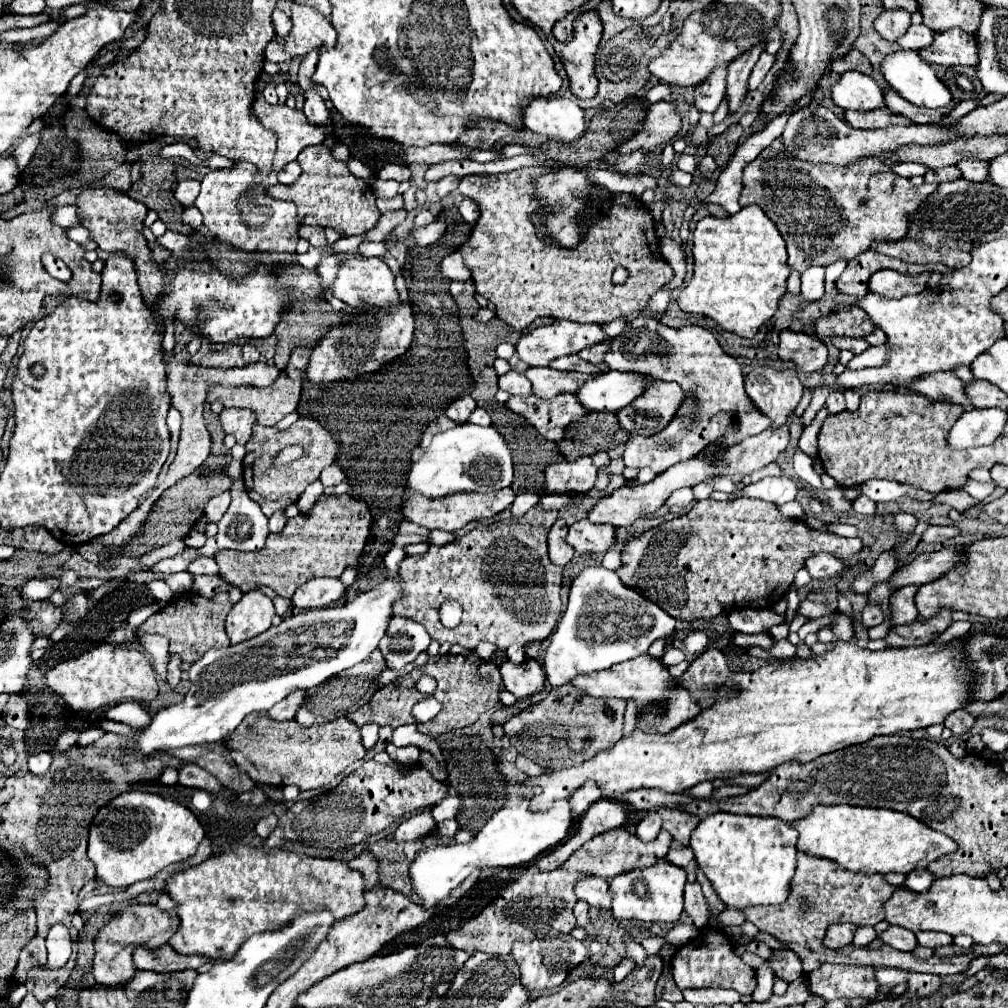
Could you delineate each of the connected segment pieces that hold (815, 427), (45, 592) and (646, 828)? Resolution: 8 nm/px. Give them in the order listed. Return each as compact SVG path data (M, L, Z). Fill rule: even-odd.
M821 408L821 410L817 412L815 420L813 420L809 426L805 426L805 430L803 430L801 438L799 438L797 448L799 448L801 452L805 452L807 456L817 456L817 434L819 434L821 424L825 422L827 416L829 416L827 408Z
M31 580L22 587L21 595L27 600L43 600L54 592L53 587L46 581Z
M649 812L637 826L637 836L643 840L643 842L651 842L657 838L661 830L661 816L657 812Z

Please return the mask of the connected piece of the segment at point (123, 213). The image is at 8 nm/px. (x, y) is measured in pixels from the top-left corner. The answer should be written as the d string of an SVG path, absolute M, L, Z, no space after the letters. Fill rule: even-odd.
M99 186L99 188L89 188L89 190L91 192L81 192L77 196L77 208L79 208L77 214L79 214L81 226L85 226L89 230L91 240L95 240L101 250L125 252L135 260L141 292L143 292L147 302L153 302L157 298L157 294L163 290L163 284L169 282L169 278L153 262L151 250L147 248L147 240L141 232L143 216L147 214L145 204L139 204L137 200L129 198L127 194L123 194L111 186Z

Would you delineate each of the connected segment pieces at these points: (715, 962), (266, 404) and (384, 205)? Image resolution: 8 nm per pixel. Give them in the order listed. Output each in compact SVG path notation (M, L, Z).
M703 930L699 940L681 946L675 954L675 984L679 990L687 988L724 988L737 992L753 992L757 980L755 972L733 950L729 938L719 930Z
M303 346L293 348L289 364L281 370L279 380L271 388L263 388L263 390L261 388L247 388L247 386L243 386L243 388L213 388L209 392L207 400L209 400L209 404L219 400L225 408L233 408L233 406L251 408L261 426L275 426L281 418L285 418L287 414L297 410L297 404L299 404L299 398L301 398L301 390L303 390L303 374L307 370L309 356L311 356L309 348L303 348Z
M397 194L395 198L381 198L381 200L377 200L377 208L379 208L381 212L403 208L403 196L401 196L401 194Z

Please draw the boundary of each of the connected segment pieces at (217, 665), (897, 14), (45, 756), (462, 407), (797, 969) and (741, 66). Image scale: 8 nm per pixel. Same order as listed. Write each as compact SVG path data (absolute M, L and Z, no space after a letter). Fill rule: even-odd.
M393 546L385 556L387 578L353 602L287 616L279 626L271 626L247 642L205 652L201 660L189 668L191 688L185 700L153 716L153 724L141 730L139 738L131 742L145 754L203 742L221 742L249 712L269 710L287 694L319 686L337 672L369 658L385 636L387 624L393 618L393 604L405 594L397 578L403 558L407 558L407 552L401 546Z
M885 10L875 20L875 30L889 42L897 42L911 26L911 14L905 10Z
M43 751L39 754L29 756L29 772L33 774L45 774L51 766L52 758L49 752Z
M463 396L463 398L455 400L455 402L451 402L449 408L445 410L445 414L447 414L447 418L451 418L453 422L465 424L465 422L469 422L469 416L471 416L471 412L473 412L475 408L477 408L475 400L473 400L471 396Z
M775 950L771 958L771 968L775 976L783 978L785 982L793 982L804 973L799 956L791 950Z
M759 44L759 48L751 48L751 52L747 52L747 56L739 56L739 60L733 60L729 64L729 72L727 72L727 92L725 98L729 102L729 114L737 112L747 96L747 84L749 84L749 74L755 66L755 62L759 60L759 54L763 52L763 44Z

